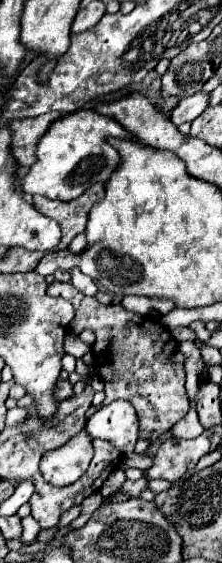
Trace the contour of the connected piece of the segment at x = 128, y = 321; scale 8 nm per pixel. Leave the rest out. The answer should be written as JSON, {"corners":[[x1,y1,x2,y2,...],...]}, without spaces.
{"corners":[[53,281,49,285,47,293,55,295,55,297,63,297,75,307,75,319,69,325,71,333,79,335,85,329,93,329,95,339,101,339,95,343,105,341,105,349,101,349,101,353,95,355,95,369,104,383,105,400,102,405,107,405,118,399,131,401,137,411,137,417,139,417,139,439,145,439,153,445,155,441,159,441,161,435,171,431,171,427,179,419,183,419,187,415,189,399,185,393,185,365,175,363,171,359,173,353,177,353,177,341,173,339,169,329,165,329,155,317,133,315,133,313,125,311,121,305,101,305,101,303,97,303,95,297,87,297,87,295,79,293,71,283]]}

